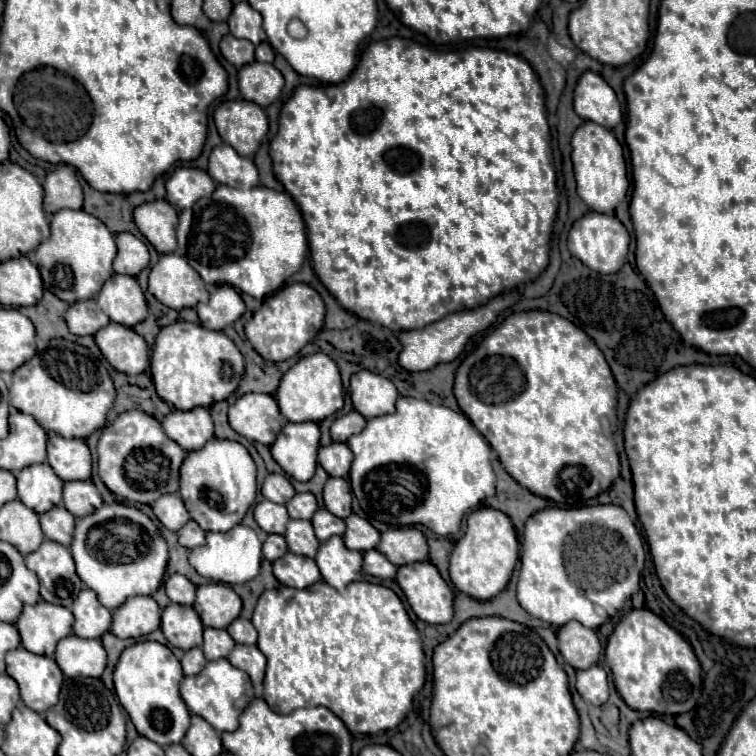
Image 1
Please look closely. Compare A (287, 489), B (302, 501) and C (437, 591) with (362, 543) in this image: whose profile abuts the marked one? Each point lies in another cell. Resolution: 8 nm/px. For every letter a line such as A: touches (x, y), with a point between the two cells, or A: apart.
A: apart
B: apart
C: apart

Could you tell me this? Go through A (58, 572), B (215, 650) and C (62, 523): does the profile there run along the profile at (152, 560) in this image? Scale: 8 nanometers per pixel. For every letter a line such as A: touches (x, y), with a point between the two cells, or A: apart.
A: touches (75, 566)
B: apart
C: touches (73, 531)

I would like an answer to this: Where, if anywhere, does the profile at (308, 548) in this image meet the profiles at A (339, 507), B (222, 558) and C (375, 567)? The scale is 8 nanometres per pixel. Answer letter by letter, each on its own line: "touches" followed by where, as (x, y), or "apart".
A: apart
B: apart
C: apart

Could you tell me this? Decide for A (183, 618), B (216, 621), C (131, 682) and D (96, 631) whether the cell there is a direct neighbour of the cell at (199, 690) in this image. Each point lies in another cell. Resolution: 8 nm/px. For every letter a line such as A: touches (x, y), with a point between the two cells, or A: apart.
A: apart
B: apart
C: touches (182, 697)
D: apart

